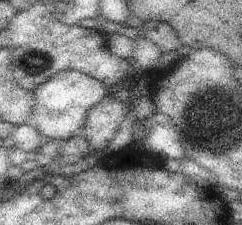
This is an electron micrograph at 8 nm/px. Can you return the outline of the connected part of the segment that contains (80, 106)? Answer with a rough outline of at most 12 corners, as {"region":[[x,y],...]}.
{"region":[[82,71],[36,91],[32,125],[50,139],[84,135],[112,91]]}

